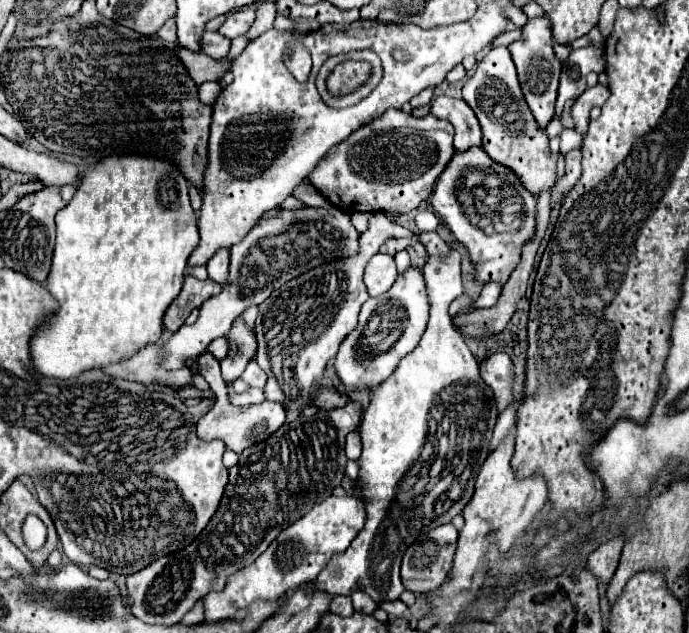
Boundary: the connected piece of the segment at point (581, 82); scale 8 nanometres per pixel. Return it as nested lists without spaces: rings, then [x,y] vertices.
[[[582,47],[574,49],[566,61],[562,61],[562,75],[558,87],[558,101],[556,113],[562,115],[566,101],[578,99],[586,89],[586,75],[590,71],[602,73],[604,71],[604,53],[596,47]]]

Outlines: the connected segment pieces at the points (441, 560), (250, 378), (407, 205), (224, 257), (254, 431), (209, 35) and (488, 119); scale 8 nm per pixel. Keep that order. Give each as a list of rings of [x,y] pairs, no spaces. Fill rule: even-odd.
[[[446,523],[446,525],[432,529],[426,535],[426,541],[412,543],[406,549],[404,559],[402,559],[402,583],[404,583],[404,587],[412,593],[418,593],[418,595],[438,589],[446,581],[446,575],[452,567],[452,559],[454,559],[454,551],[456,551],[456,539],[458,539],[456,527],[452,523]]]
[[[252,361],[252,363],[248,363],[248,367],[246,367],[246,371],[242,373],[240,379],[242,379],[248,387],[264,387],[264,383],[266,383],[266,373],[258,367],[256,361]]]
[[[390,109],[336,145],[312,171],[310,181],[330,203],[346,213],[382,211],[404,215],[430,197],[438,175],[456,153],[452,139],[452,131],[418,127],[412,117]]]
[[[222,249],[222,251],[216,251],[210,257],[210,261],[206,263],[208,277],[214,279],[220,285],[224,285],[226,283],[226,277],[228,277],[228,259],[230,259],[230,251],[228,249]]]
[[[218,397],[214,407],[204,417],[198,419],[196,433],[198,433],[198,439],[202,439],[202,441],[222,439],[230,451],[242,453],[244,449],[252,447],[254,443],[266,441],[282,425],[284,425],[284,407],[280,403],[264,401],[264,403],[258,403],[258,405],[248,405],[248,407],[234,407],[226,399],[222,403],[222,399]]]
[[[206,31],[202,35],[202,41],[200,41],[200,49],[210,55],[212,59],[222,59],[226,57],[228,49],[230,49],[230,39],[218,35],[218,33],[212,33],[212,31]]]
[[[494,47],[476,67],[474,75],[466,81],[462,89],[464,101],[476,113],[482,125],[482,147],[484,151],[498,163],[510,167],[524,187],[538,195],[542,189],[550,189],[556,179],[556,155],[548,149],[548,137],[542,129],[538,129],[524,95],[518,85],[516,67],[508,47]]]

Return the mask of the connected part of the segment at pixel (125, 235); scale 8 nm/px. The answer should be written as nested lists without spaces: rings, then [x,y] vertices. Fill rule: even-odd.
[[[112,155],[102,159],[98,165],[88,167],[82,175],[80,187],[72,201],[56,213],[56,247],[54,247],[54,257],[52,257],[52,267],[50,275],[46,279],[46,289],[50,295],[56,299],[58,309],[48,313],[40,325],[36,327],[32,339],[30,339],[30,359],[32,367],[38,375],[42,377],[54,377],[54,379],[76,379],[80,373],[90,371],[90,369],[104,369],[110,363],[120,363],[122,359],[130,359],[134,353],[138,353],[146,345],[158,343],[162,331],[164,331],[164,313],[170,307],[170,303],[178,297],[182,289],[182,281],[186,275],[186,263],[190,253],[196,249],[200,237],[198,237],[198,225],[196,225],[196,215],[190,207],[188,201],[188,181],[182,177],[182,173],[158,159],[148,159],[148,157],[136,157],[136,155]]]

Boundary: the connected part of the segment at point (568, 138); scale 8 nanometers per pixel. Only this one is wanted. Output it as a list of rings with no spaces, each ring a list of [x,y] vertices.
[[[564,129],[560,133],[560,153],[562,155],[566,155],[568,151],[572,151],[572,149],[576,149],[580,145],[582,145],[582,137],[574,129]]]

